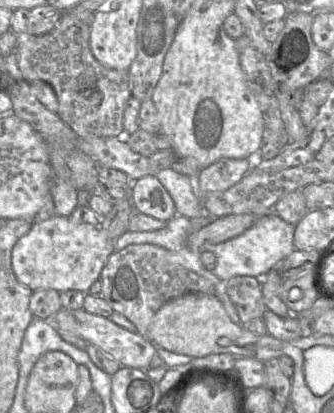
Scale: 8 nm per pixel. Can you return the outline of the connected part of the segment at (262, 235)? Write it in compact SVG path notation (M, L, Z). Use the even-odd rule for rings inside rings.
M272 210L260 216L251 228L239 236L218 244L204 244L202 251L212 252L216 256L217 264L212 272L221 280L228 281L236 276L263 278L294 251L294 229L294 225L284 221Z

